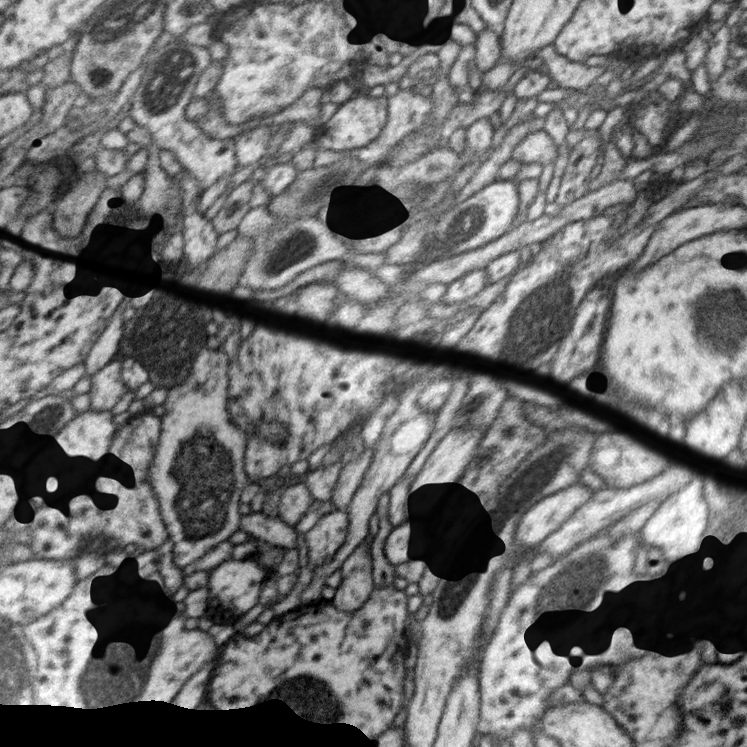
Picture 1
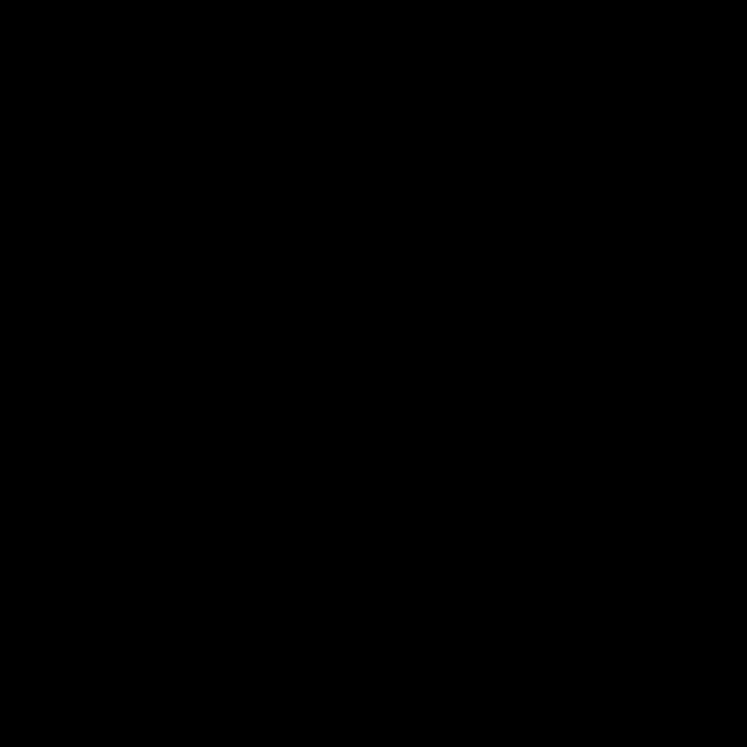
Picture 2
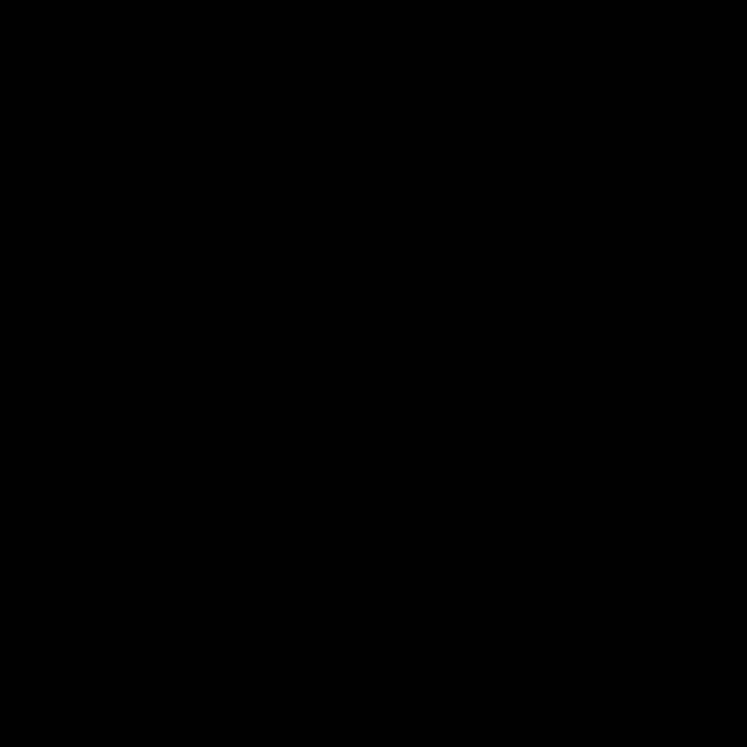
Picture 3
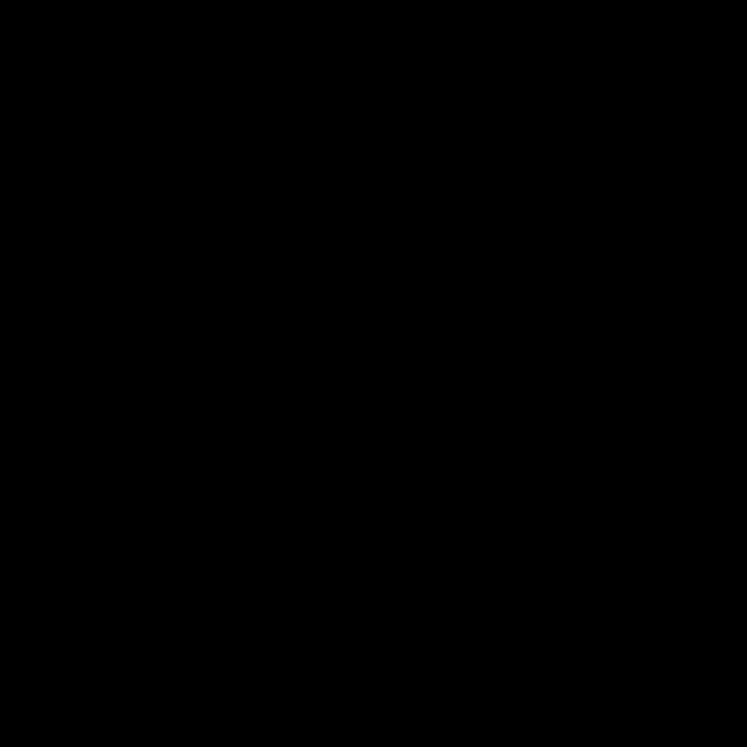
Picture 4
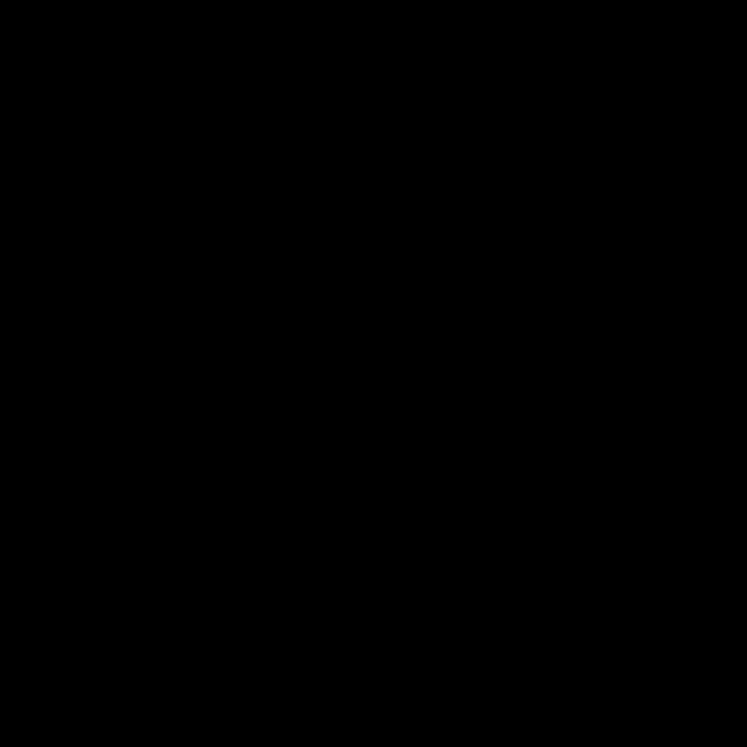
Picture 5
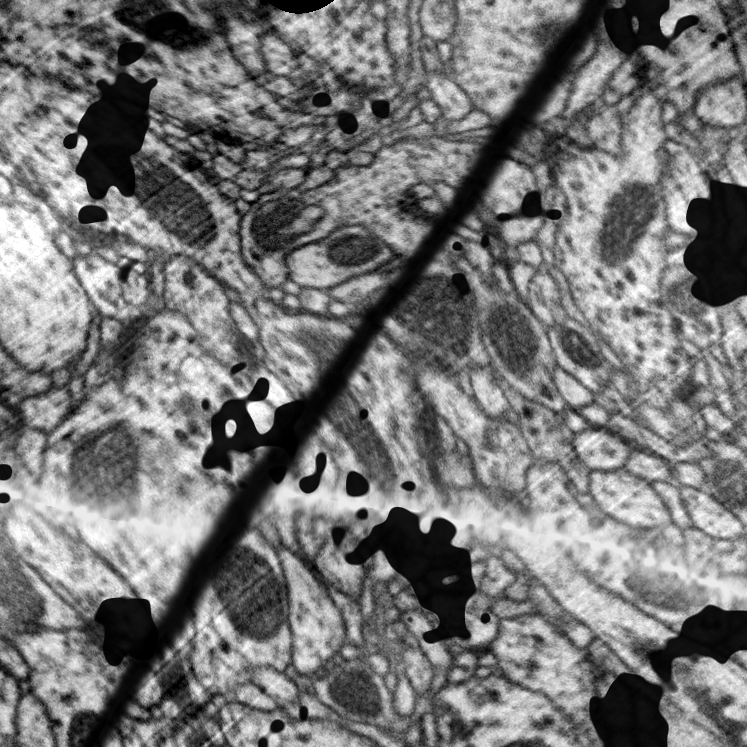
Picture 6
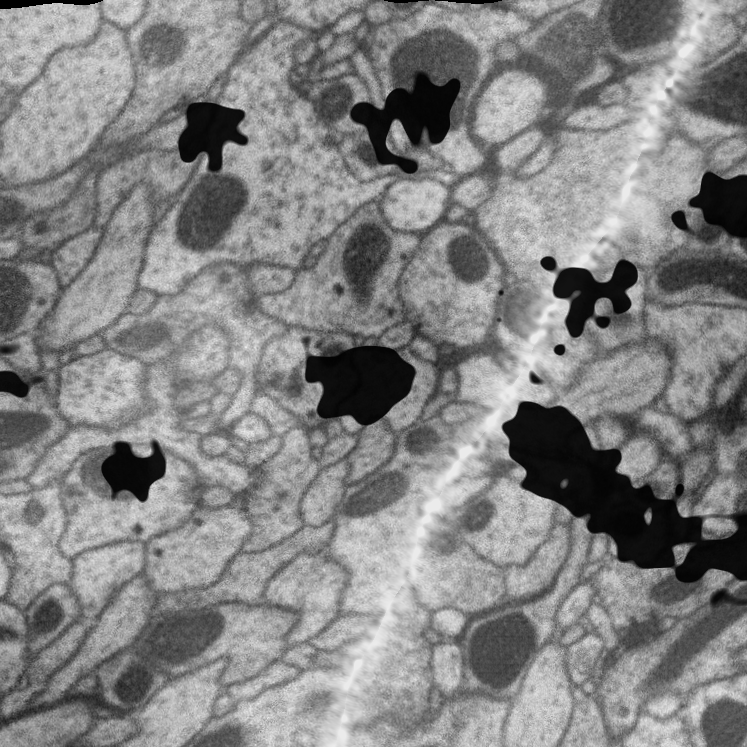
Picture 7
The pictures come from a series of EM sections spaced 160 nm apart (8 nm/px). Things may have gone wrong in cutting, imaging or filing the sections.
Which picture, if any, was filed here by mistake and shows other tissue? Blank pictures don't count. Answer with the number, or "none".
7

